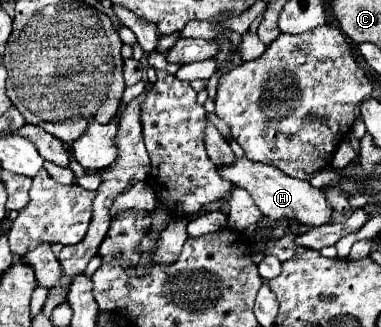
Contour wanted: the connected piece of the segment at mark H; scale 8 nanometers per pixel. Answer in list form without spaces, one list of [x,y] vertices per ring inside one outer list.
[[[241,157],[233,165],[221,167],[219,173],[223,179],[229,179],[233,185],[247,189],[251,193],[253,201],[257,203],[257,207],[263,211],[263,215],[267,215],[273,221],[293,219],[299,225],[309,225],[309,227],[321,227],[331,221],[333,207],[327,203],[323,189],[313,187],[309,181],[287,177],[273,165],[255,163],[255,161],[249,161],[247,157]]]

